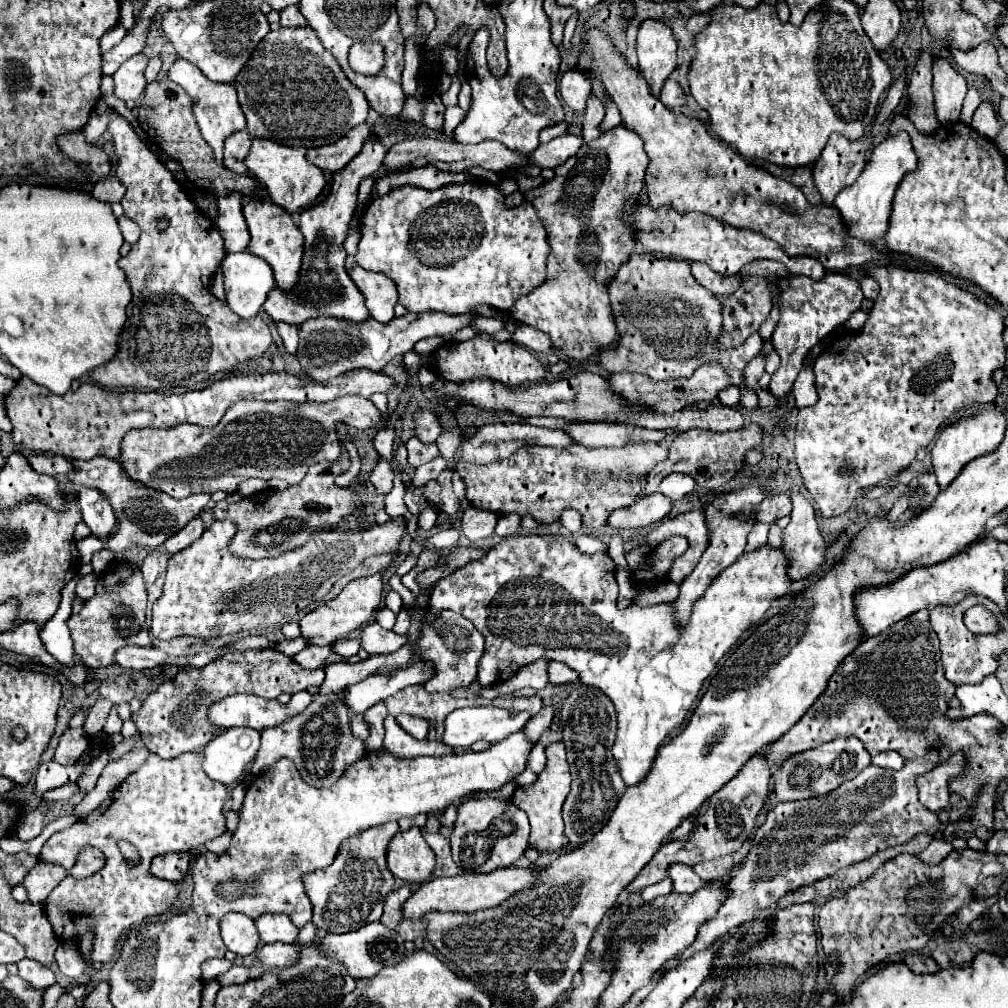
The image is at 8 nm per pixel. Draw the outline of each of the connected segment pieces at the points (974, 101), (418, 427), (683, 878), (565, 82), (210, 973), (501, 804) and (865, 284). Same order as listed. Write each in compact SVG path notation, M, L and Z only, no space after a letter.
M969 88L959 117L961 122L970 124L973 114L981 102L982 100L980 90L978 90L978 88Z
M428 408L414 412L414 436L416 438L420 438L424 444L432 444L436 442L440 432L442 432L442 424L436 412Z
M672 864L668 866L668 876L672 878L674 890L676 892L696 892L698 888L704 886L704 880L700 880L700 876L686 864Z
M570 68L562 74L560 96L574 112L586 110L586 100L590 98L590 94L592 94L592 80L586 72L580 72L578 68Z
M214 958L214 960L208 960L208 964L204 964L202 972L204 972L204 978L216 978L216 976L228 972L230 968L232 968L230 960Z
M486 798L486 800L466 800L458 808L458 818L454 822L450 842L452 858L466 872L492 872L514 864L528 848L530 824L526 814L508 800Z
M864 276L864 278L860 280L860 286L862 286L862 292L864 292L864 296L866 296L868 300L876 300L876 296L878 296L878 292L880 292L880 286L876 284L874 278Z

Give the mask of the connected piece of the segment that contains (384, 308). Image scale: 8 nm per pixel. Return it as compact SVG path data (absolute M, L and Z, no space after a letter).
M354 258L346 260L346 272L364 294L370 316L378 322L388 324L388 320L394 318L394 304L398 302L398 292L392 280L388 280L388 276L384 274L364 272Z

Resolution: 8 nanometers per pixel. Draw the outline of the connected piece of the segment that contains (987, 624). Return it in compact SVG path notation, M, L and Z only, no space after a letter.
M984 606L970 608L964 614L963 621L966 628L970 632L974 632L974 634L992 634L992 632L998 632L996 618Z

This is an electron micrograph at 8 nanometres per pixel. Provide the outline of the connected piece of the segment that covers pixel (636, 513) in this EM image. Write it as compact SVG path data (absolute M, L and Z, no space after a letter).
M650 494L640 498L632 508L616 510L608 516L608 526L612 528L644 528L660 522L668 516L672 502L664 494Z

